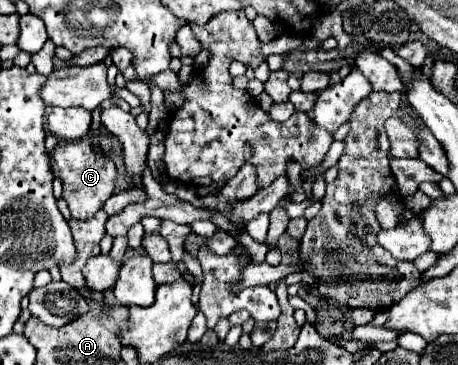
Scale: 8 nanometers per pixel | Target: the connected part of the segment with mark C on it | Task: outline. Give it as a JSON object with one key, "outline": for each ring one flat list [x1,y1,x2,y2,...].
{"outline":[[80,139,74,143,58,143,52,153,52,171,64,183,62,197,66,199,72,215,76,219,88,219,98,209,102,209,104,201,114,193,116,165,104,153,96,153,88,139]]}

